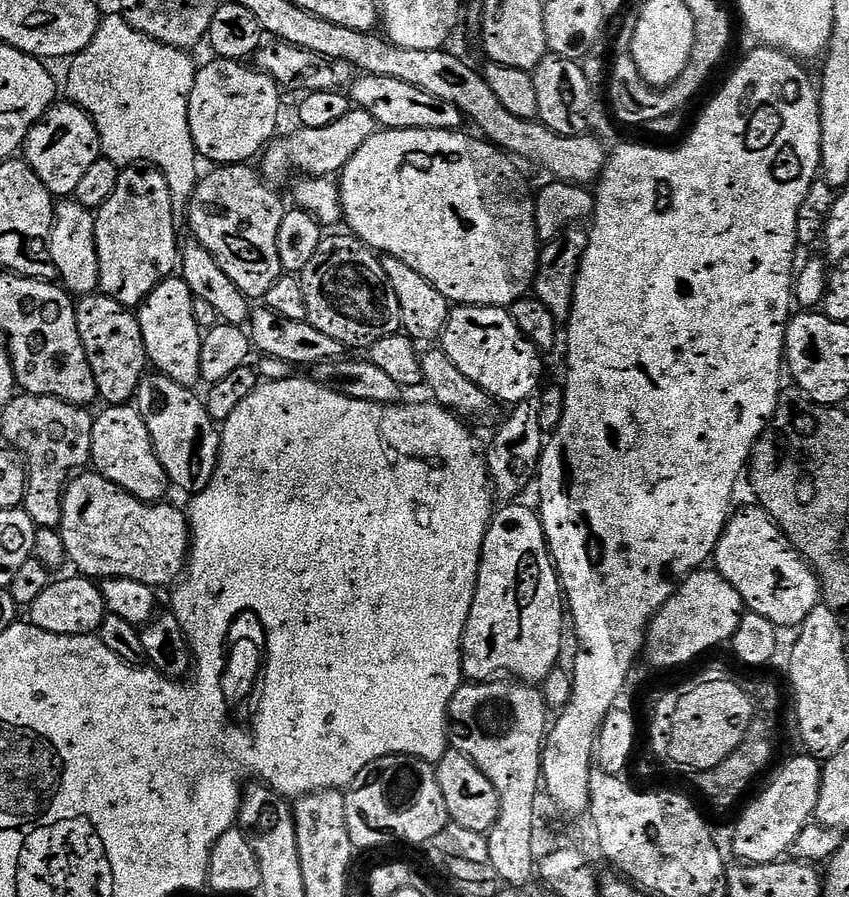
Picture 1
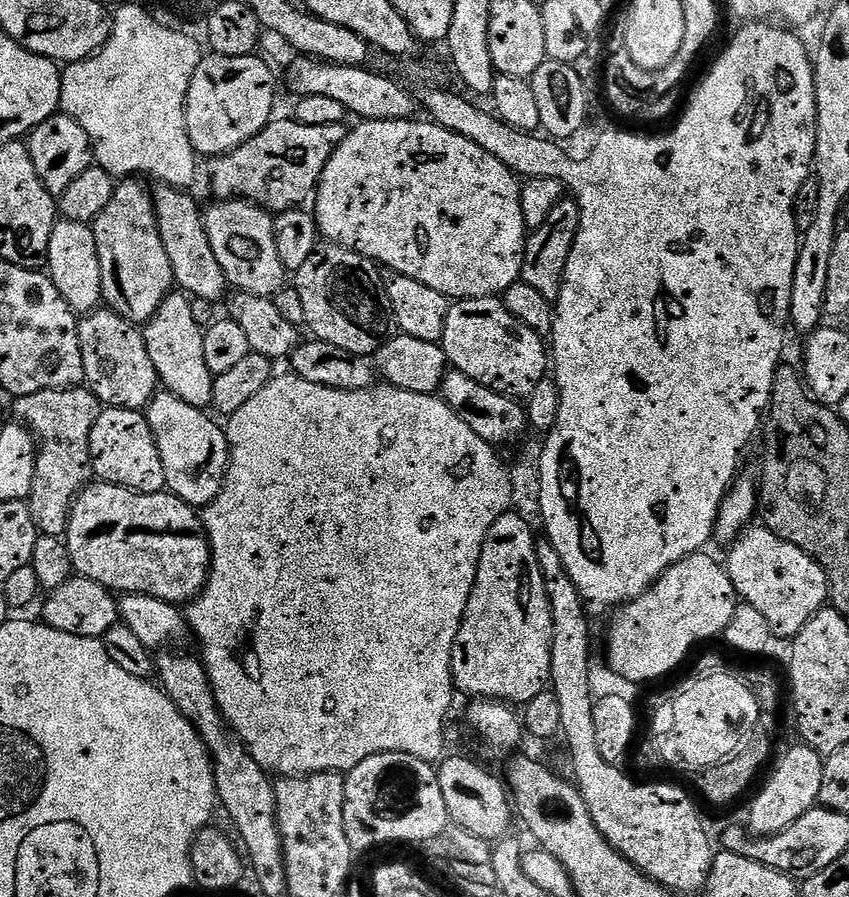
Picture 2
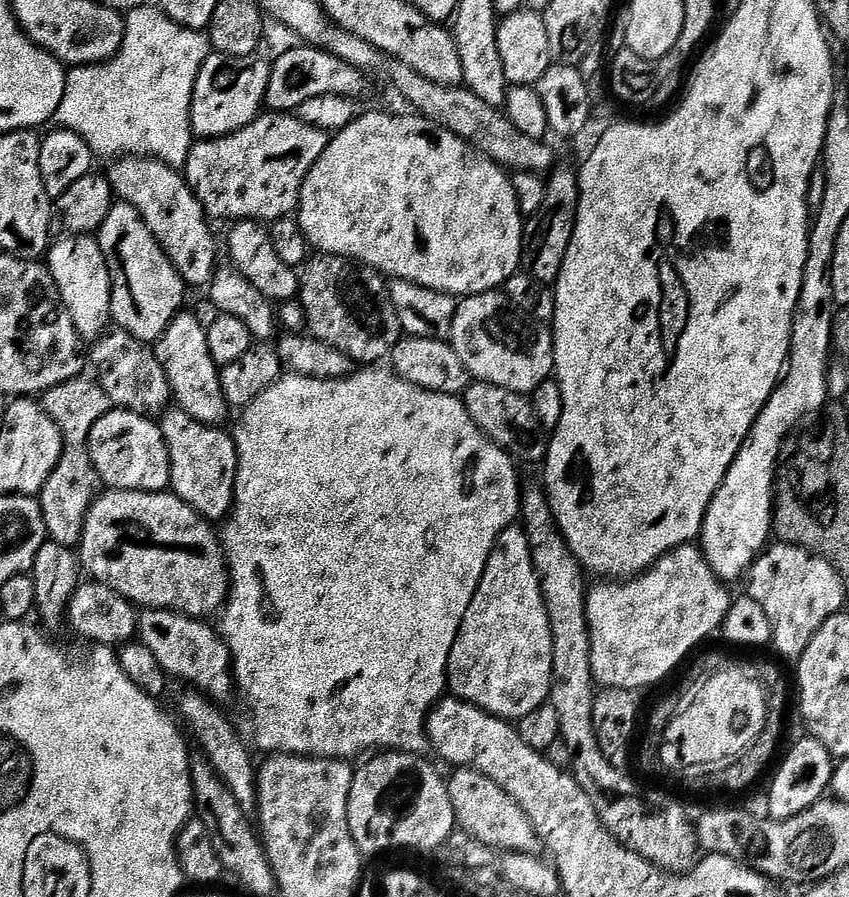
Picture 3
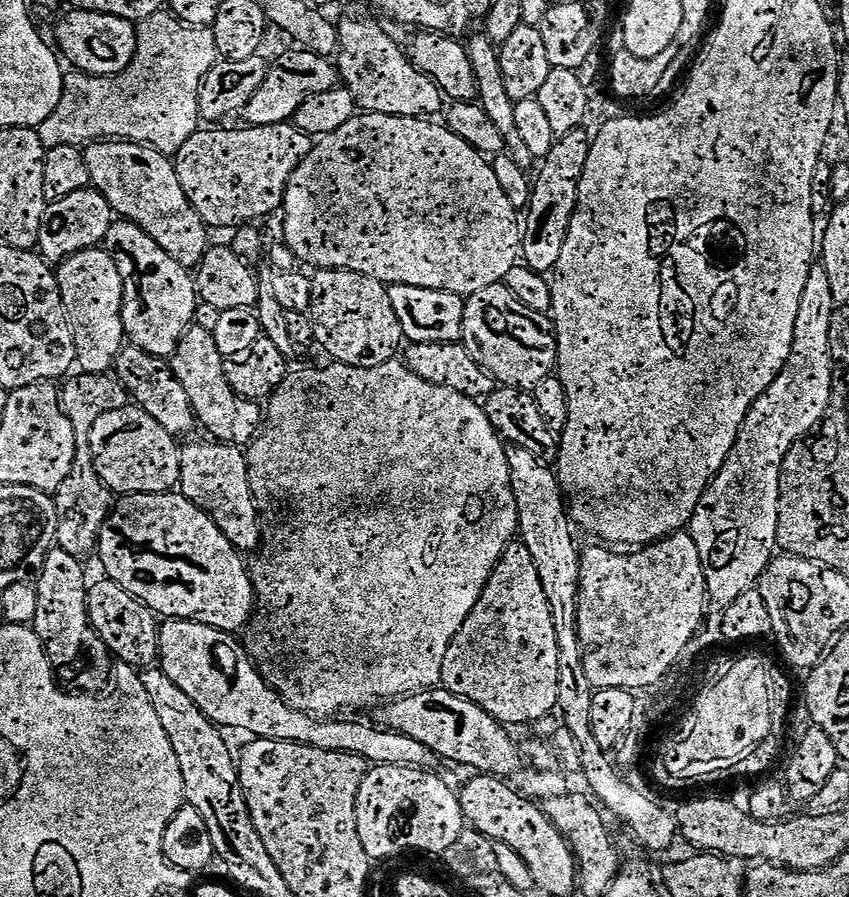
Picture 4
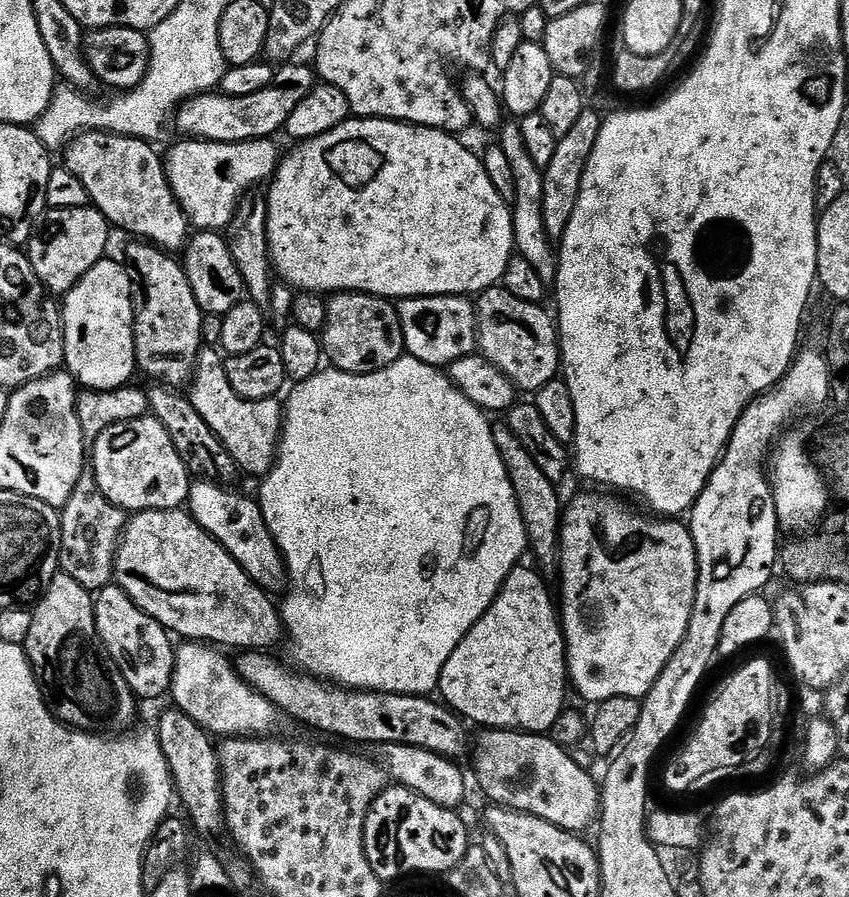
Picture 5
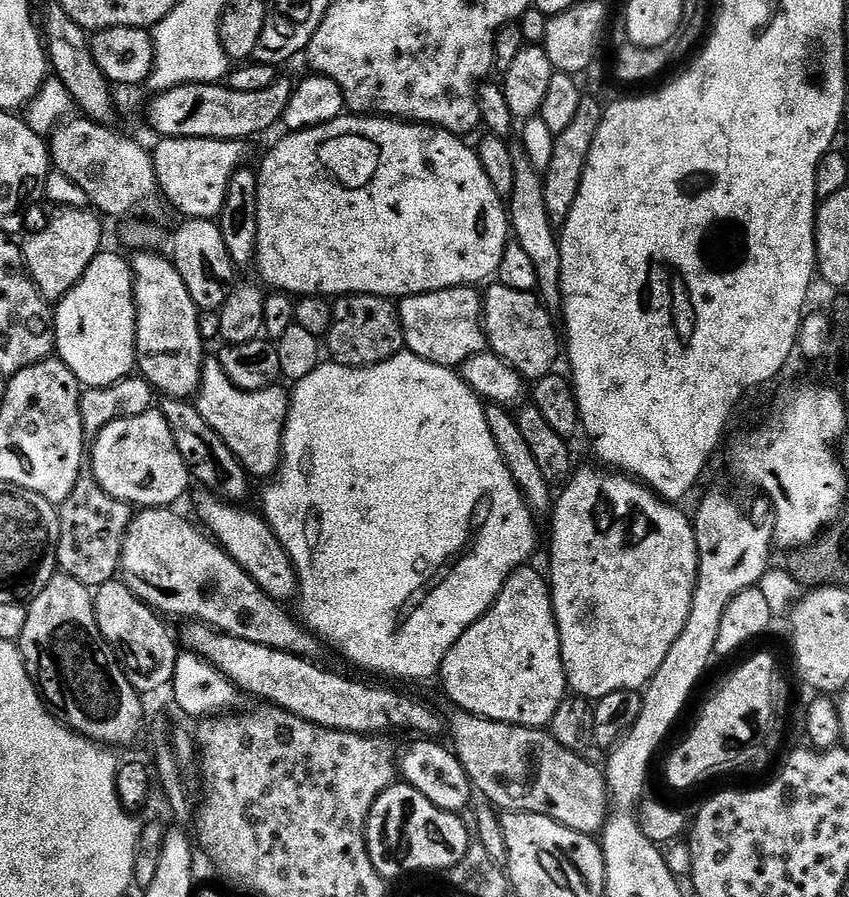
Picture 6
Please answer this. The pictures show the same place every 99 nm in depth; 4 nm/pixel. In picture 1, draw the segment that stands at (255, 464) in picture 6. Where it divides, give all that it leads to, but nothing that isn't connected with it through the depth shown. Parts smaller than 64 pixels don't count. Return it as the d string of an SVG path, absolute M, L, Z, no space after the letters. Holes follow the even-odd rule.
M169 278L162 281L138 309L149 365L159 375L168 376L182 387L191 389L201 383L202 327L200 328L199 322L196 321L195 307L197 308L197 305L194 303L190 286L186 286L183 278Z

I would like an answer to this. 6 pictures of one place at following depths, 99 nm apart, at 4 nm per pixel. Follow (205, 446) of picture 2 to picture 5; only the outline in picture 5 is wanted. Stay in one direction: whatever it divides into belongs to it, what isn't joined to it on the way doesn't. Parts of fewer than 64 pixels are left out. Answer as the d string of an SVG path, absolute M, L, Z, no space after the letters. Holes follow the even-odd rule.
M215 479L200 480L191 485L186 501L187 511L242 566L253 582L265 590L273 590L285 583L286 565L280 547L264 521L259 503L232 488L223 488Z

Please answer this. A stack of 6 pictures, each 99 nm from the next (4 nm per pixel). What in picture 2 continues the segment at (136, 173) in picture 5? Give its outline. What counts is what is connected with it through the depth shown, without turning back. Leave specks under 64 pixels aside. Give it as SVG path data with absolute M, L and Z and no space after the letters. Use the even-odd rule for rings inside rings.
M160 186L157 189L154 192L156 221L164 239L166 254L170 254L170 266L174 270L179 291L197 301L198 299L223 301L224 291L229 291L230 285L222 266L218 266L218 258L214 258L210 238L204 229L202 208L188 197L187 191L167 186Z

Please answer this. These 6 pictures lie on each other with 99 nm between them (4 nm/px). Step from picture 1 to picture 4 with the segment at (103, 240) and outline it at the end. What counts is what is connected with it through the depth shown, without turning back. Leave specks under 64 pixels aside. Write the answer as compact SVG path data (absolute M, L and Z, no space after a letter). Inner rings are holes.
M117 219L106 234L103 247L114 258L124 282L122 322L127 343L150 356L170 358L170 348L183 338L182 330L193 327L198 309L196 281L150 234L128 220Z

